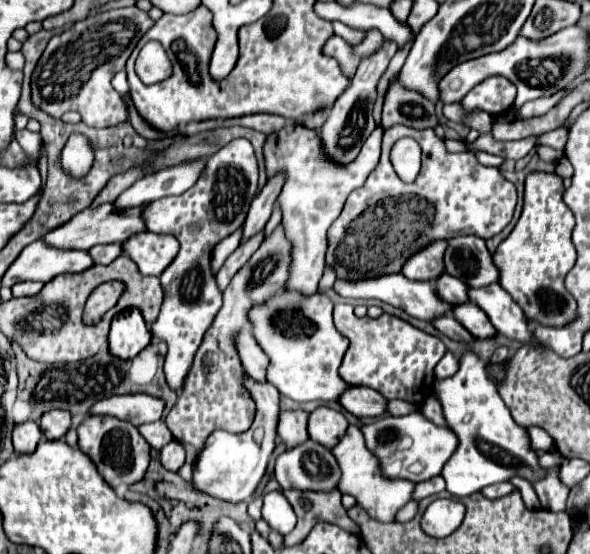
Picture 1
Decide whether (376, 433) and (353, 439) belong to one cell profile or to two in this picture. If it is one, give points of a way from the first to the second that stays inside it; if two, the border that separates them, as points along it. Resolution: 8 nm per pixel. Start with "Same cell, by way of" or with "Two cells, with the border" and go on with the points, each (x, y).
Two cells, with the border (360, 426), (368, 452), (371, 452), (372, 456), (375, 456), (379, 462), (380, 472), (386, 478), (407, 480), (415, 484)

